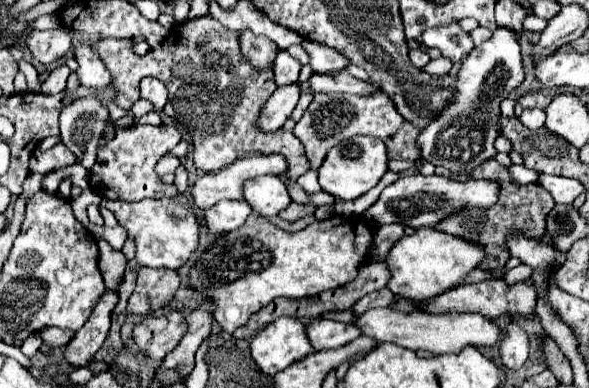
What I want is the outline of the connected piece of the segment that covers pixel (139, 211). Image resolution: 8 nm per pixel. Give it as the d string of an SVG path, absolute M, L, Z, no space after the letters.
M178 195L174 199L142 199L136 203L102 199L100 205L110 209L118 223L126 227L128 239L134 239L136 243L136 263L142 267L146 265L152 269L178 269L198 249L198 221L184 195Z

